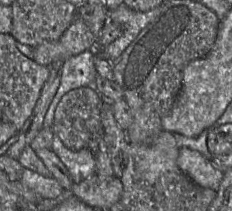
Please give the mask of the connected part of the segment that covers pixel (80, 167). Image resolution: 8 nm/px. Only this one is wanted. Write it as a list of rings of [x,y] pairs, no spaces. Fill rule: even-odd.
[[[54,133],[51,150],[65,165],[73,182],[80,182],[96,173],[95,160],[89,148],[70,150]]]

